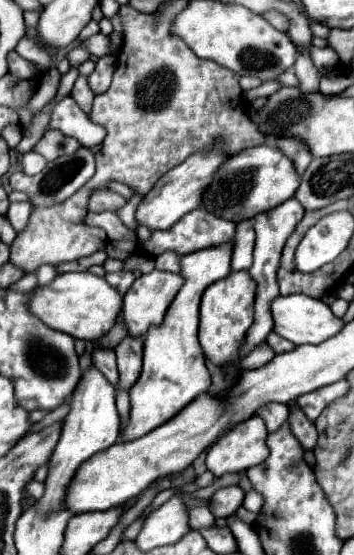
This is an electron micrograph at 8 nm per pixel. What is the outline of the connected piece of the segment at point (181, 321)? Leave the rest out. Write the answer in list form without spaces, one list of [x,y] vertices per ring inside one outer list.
[[[223,243],[219,247],[207,247],[203,251],[193,251],[191,255],[181,257],[181,275],[183,287],[169,305],[163,323],[157,329],[149,329],[143,341],[143,371],[137,383],[131,387],[131,415],[127,427],[123,429],[121,441],[139,439],[155,427],[167,423],[175,417],[185,405],[189,405],[197,395],[207,393],[211,385],[209,371],[205,367],[205,355],[197,341],[199,325],[199,301],[203,291],[227,277],[231,273],[231,253],[233,243]]]

